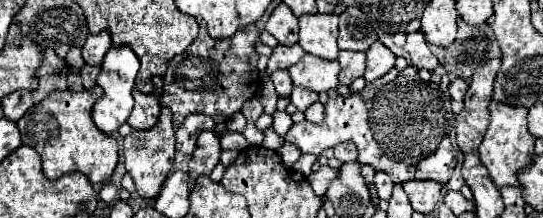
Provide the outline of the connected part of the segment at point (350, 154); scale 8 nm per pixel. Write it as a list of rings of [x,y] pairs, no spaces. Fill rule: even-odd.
[[[350,142],[338,144],[338,146],[334,146],[334,156],[340,162],[354,162],[356,160],[356,148]]]

